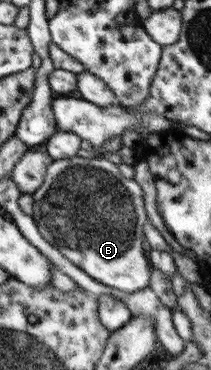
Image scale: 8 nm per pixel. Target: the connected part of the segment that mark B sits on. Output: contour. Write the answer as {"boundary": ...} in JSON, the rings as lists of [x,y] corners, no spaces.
{"boundary":[[[76,155],[69,159],[53,160],[46,168],[42,186],[33,192],[32,197],[34,210],[31,215],[40,234],[85,274],[126,294],[141,292],[150,284],[150,262],[144,252],[142,232],[146,222],[146,212],[142,206],[142,188],[135,179],[125,178],[118,165],[94,155],[89,158]]]}

